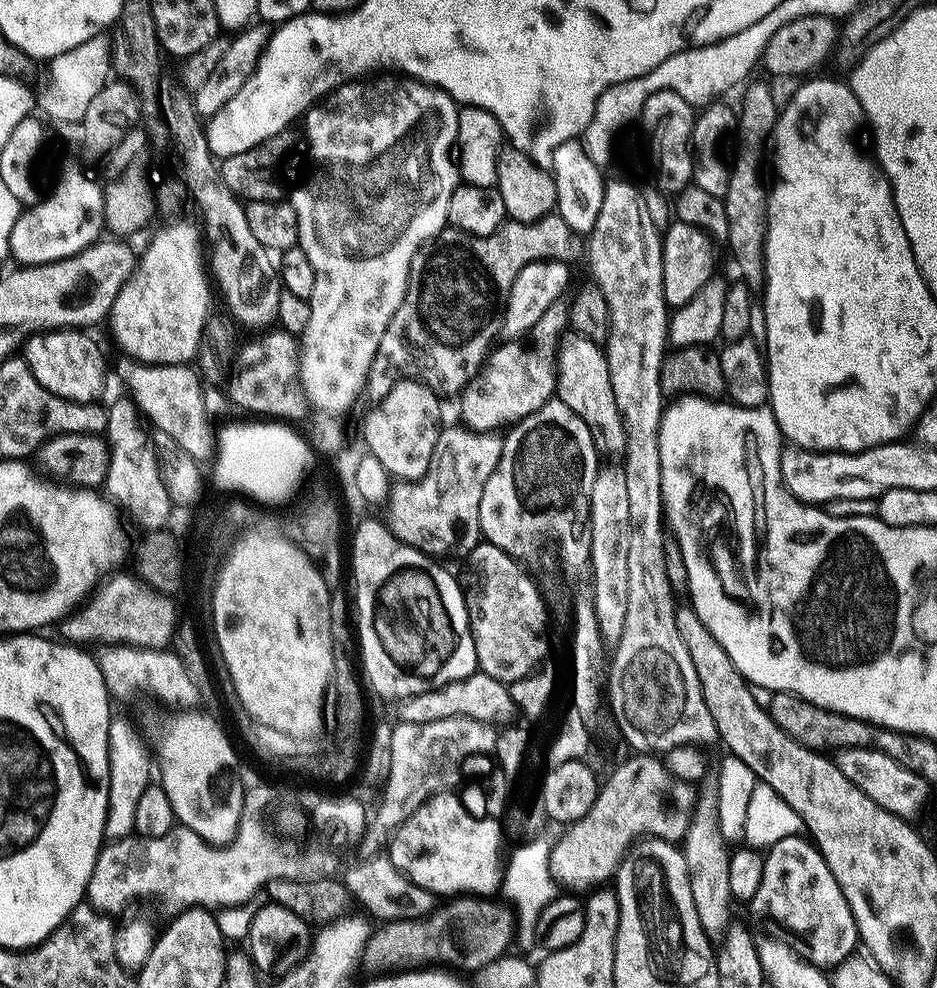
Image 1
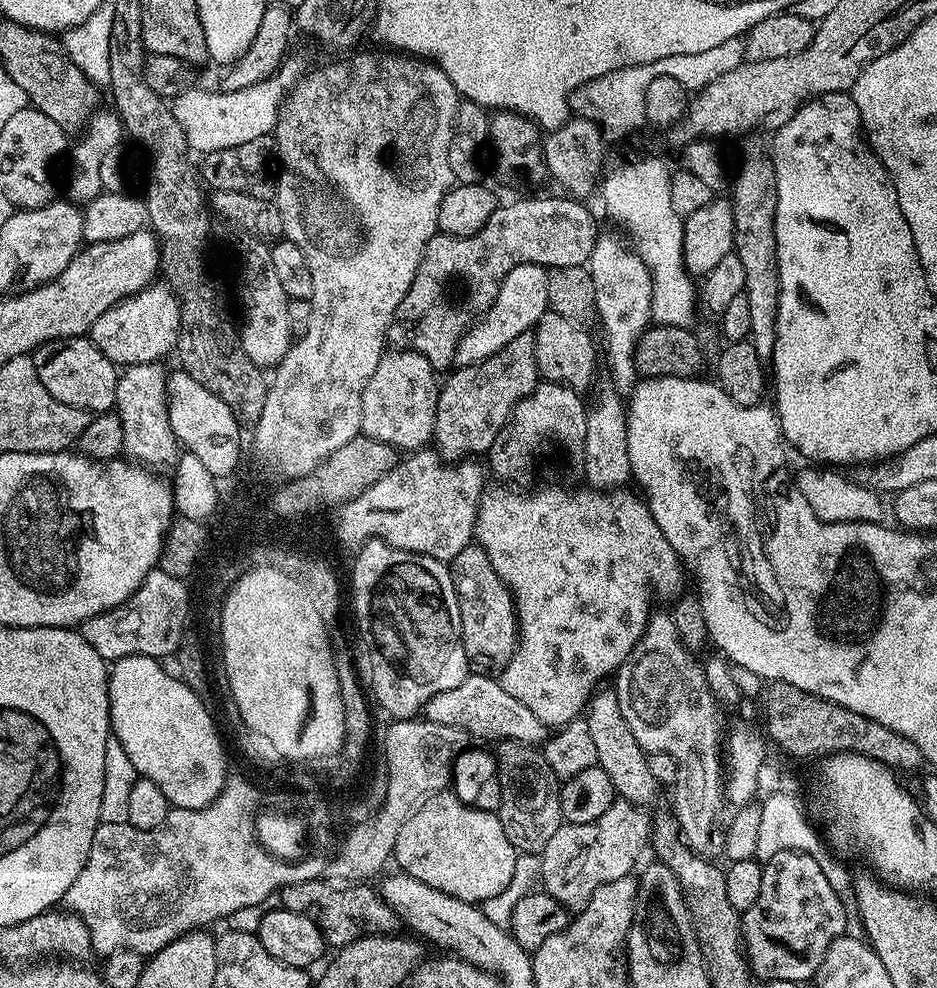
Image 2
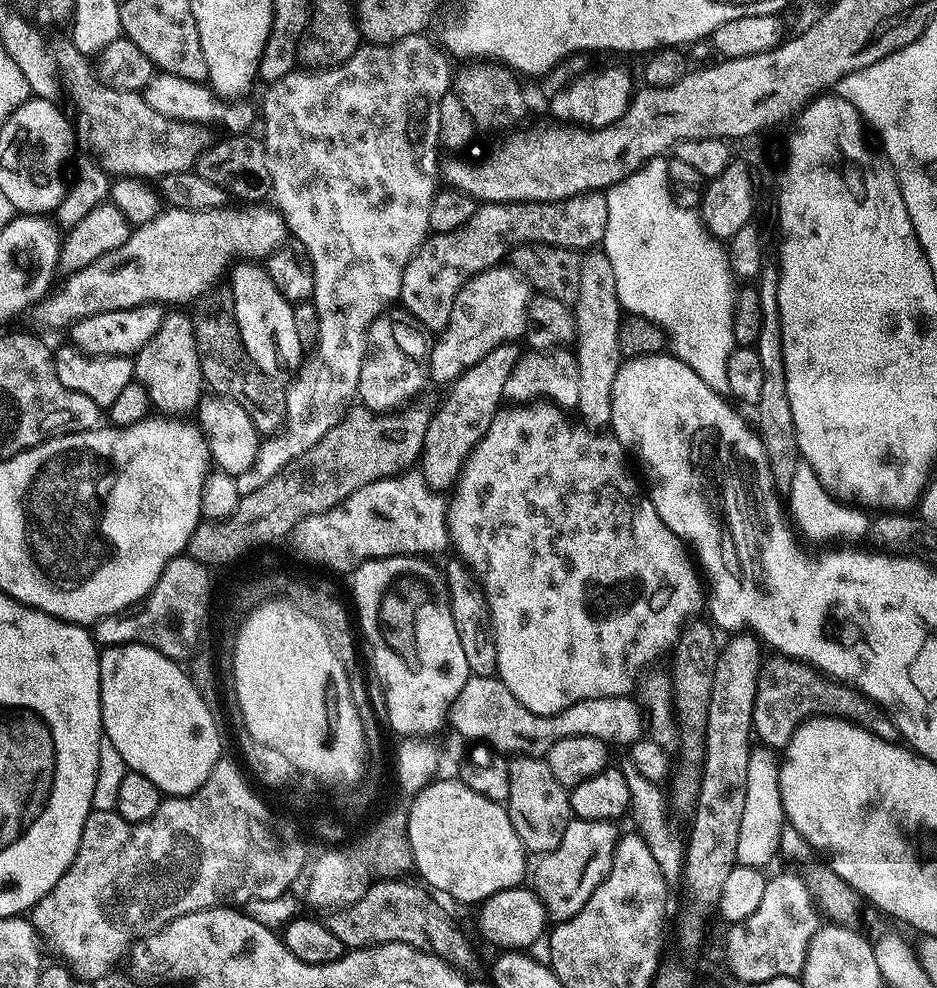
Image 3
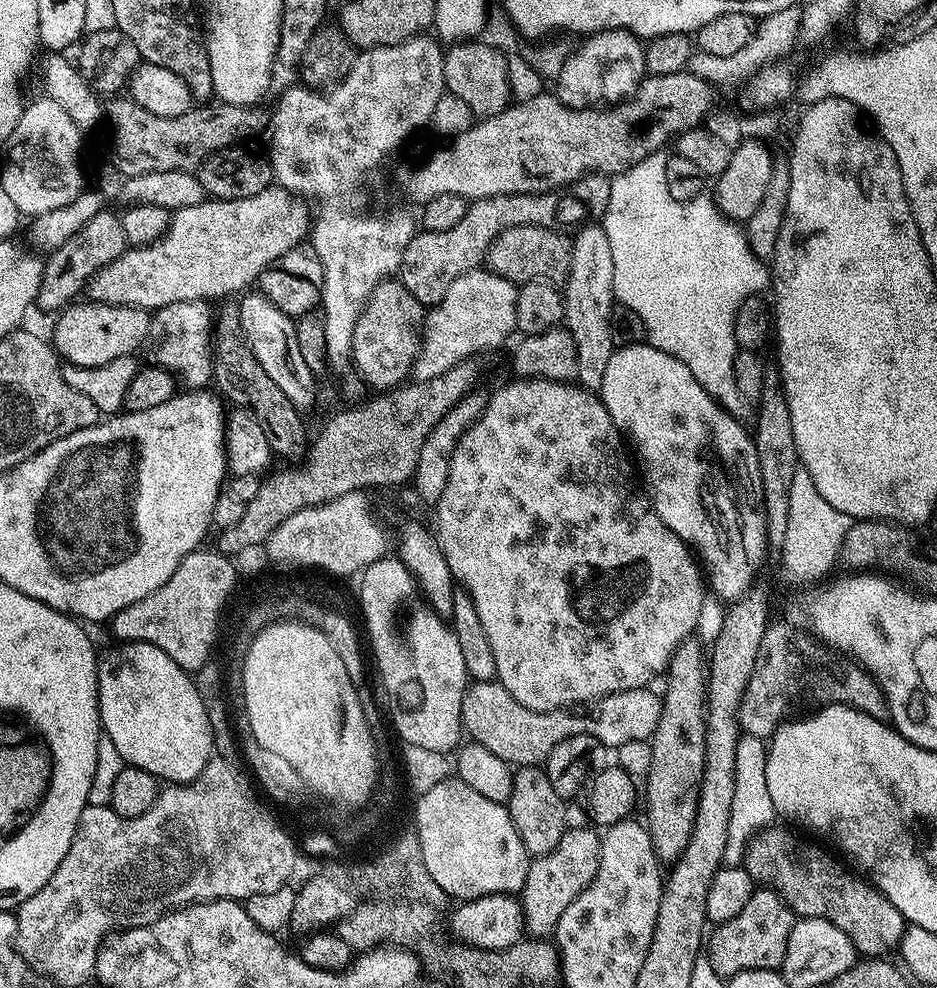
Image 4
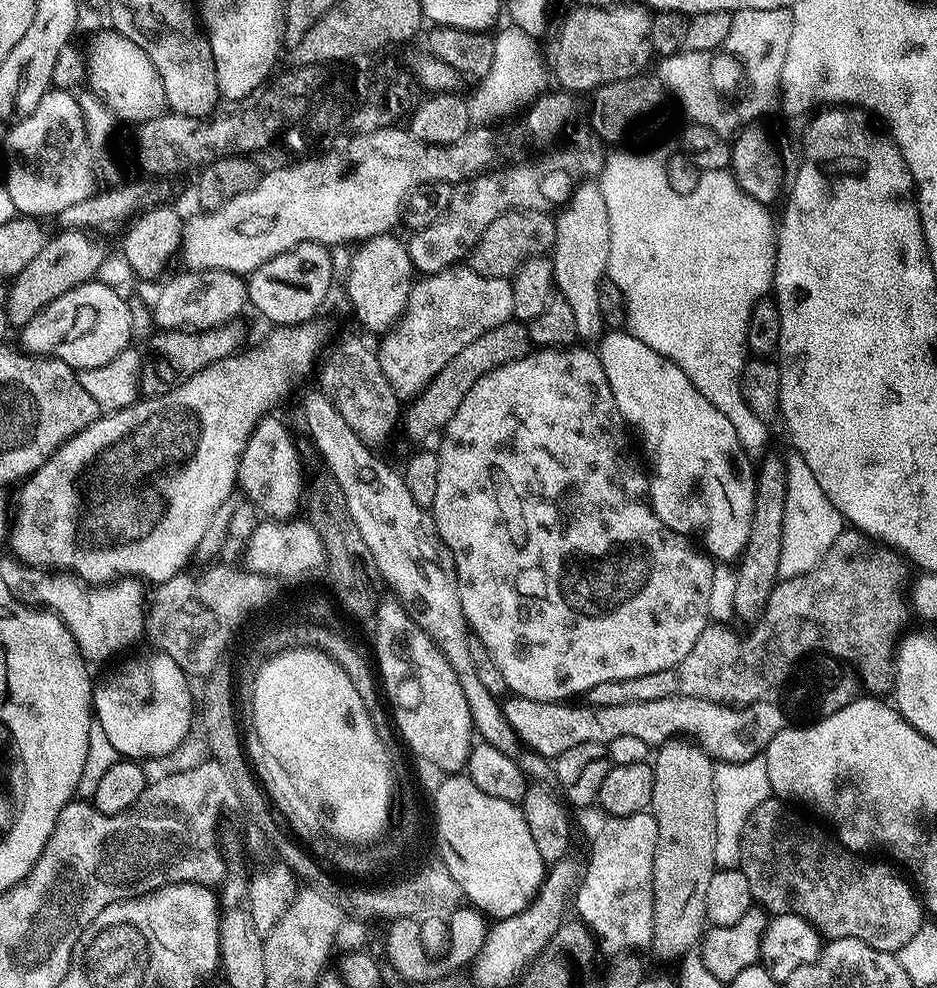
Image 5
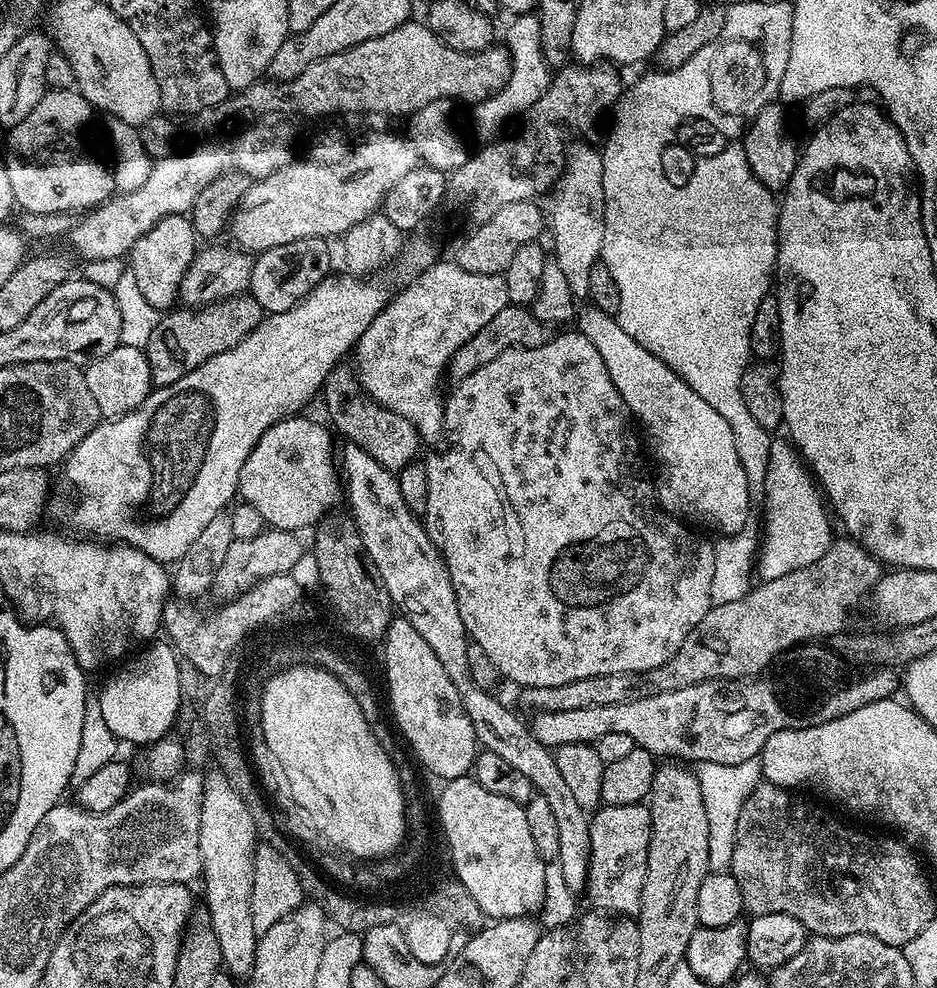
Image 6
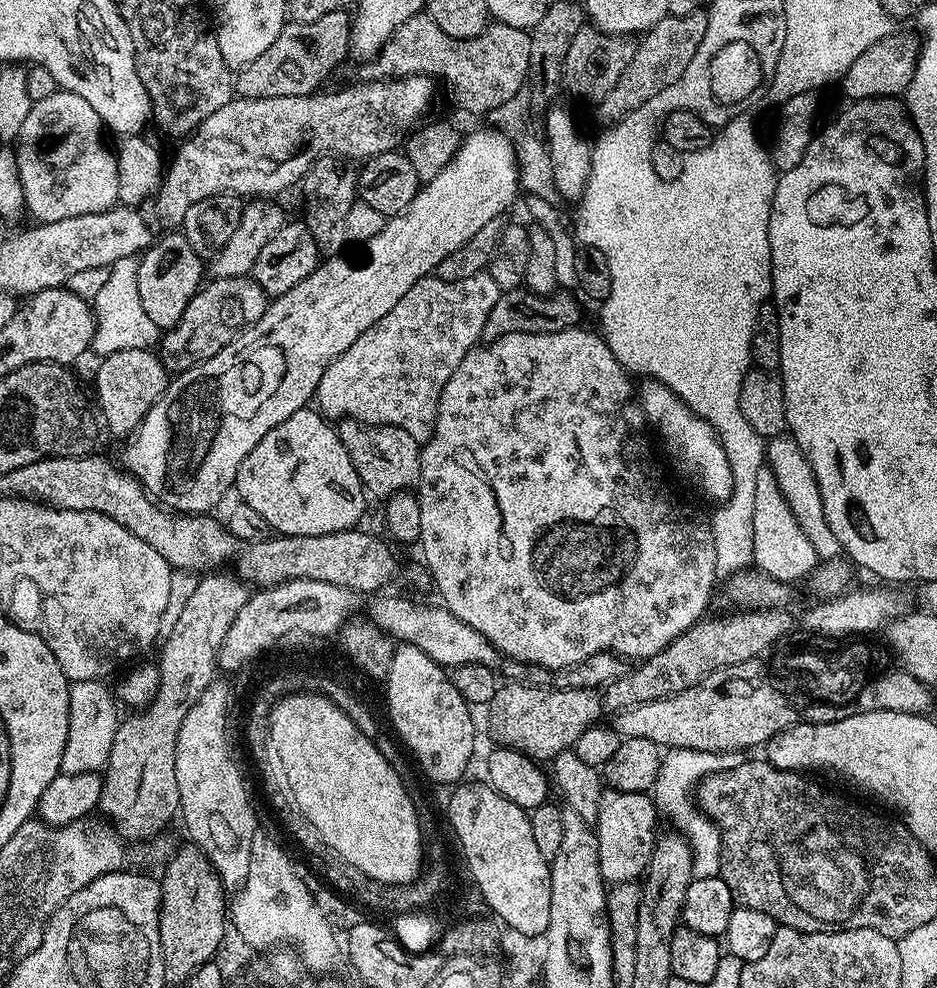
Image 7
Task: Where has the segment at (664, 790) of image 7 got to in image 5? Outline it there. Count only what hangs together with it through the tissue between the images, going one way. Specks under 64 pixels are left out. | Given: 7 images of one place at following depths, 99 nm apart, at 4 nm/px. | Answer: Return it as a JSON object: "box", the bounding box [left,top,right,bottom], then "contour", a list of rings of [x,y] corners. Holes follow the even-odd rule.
{"box":[714,754,771,869],"contour":[[[762,754],[740,763],[720,762],[714,766],[715,786],[715,862],[719,869],[737,868],[740,860],[740,838],[749,814],[771,797],[769,775]]]}

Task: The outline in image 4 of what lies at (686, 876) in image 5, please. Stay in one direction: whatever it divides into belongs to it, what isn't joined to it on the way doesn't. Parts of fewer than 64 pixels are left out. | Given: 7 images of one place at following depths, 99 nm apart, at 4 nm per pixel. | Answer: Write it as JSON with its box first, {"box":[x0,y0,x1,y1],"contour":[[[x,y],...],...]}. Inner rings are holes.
{"box":[642,638,708,862],"contour":[[[689,638],[684,640],[678,650],[674,650],[674,654],[670,658],[666,669],[666,677],[668,676],[668,689],[662,692],[662,703],[660,706],[660,717],[656,723],[656,729],[651,738],[652,746],[652,765],[646,777],[646,783],[643,785],[642,796],[648,799],[648,820],[646,819],[646,827],[648,833],[652,835],[652,845],[656,851],[656,859],[661,862],[675,862],[680,859],[682,853],[686,850],[686,846],[690,842],[690,836],[694,830],[694,820],[696,811],[698,810],[698,798],[700,797],[700,787],[702,786],[702,774],[704,773],[704,739],[706,738],[706,730],[704,729],[704,721],[706,719],[706,697],[708,695],[708,656],[706,655],[705,645],[701,644],[699,639]]]}

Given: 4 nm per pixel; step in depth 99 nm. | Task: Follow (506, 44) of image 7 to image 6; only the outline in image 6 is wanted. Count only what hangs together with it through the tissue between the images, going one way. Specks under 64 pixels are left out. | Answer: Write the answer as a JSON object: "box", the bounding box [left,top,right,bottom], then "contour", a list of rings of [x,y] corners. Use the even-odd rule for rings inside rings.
{"box":[219,22,511,118],"contour":[[[409,22],[390,34],[378,38],[370,38],[358,46],[350,46],[338,54],[330,54],[330,58],[322,58],[314,62],[302,74],[292,80],[273,82],[264,78],[243,89],[240,96],[229,98],[220,105],[219,115],[236,116],[243,108],[248,108],[252,118],[268,118],[271,112],[281,112],[284,116],[296,116],[301,112],[304,116],[328,116],[331,112],[385,112],[388,116],[400,116],[417,112],[435,100],[459,102],[465,100],[468,106],[475,106],[490,99],[496,92],[507,86],[511,74],[511,54],[504,46],[493,46],[481,52],[459,52],[446,42],[442,42],[428,28],[427,23]]]}

